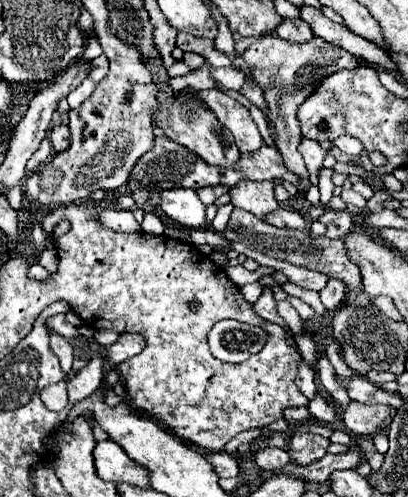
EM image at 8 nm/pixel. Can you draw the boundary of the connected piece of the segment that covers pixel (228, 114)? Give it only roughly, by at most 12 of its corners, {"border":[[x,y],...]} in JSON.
{"border":[[190,90],[234,134],[240,152],[256,152],[262,136],[246,106],[220,90]]}

